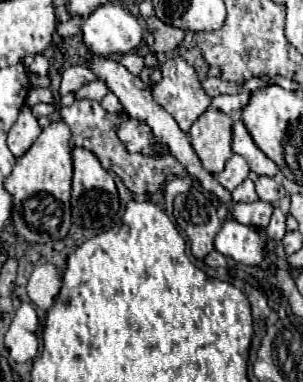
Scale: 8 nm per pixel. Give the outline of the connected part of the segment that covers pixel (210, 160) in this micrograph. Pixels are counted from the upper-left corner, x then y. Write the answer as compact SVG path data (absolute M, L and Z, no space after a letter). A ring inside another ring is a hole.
M208 107L190 127L190 143L210 173L220 173L232 157L232 125L230 115Z

